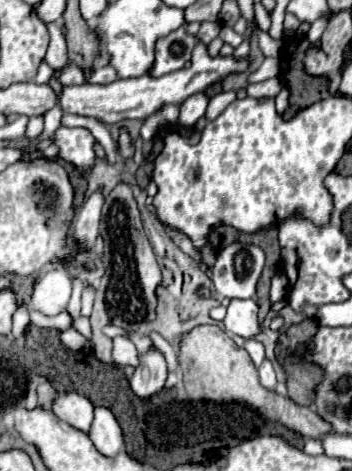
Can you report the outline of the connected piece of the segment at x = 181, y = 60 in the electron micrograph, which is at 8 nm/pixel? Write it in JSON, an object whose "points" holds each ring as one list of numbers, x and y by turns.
{"points":[[185,24,179,26,175,32,171,32,169,36,161,38,155,46,155,68,151,68,151,76,165,76,171,72,177,72,179,68,183,68,189,58,191,52,197,44,197,36,187,34]]}

